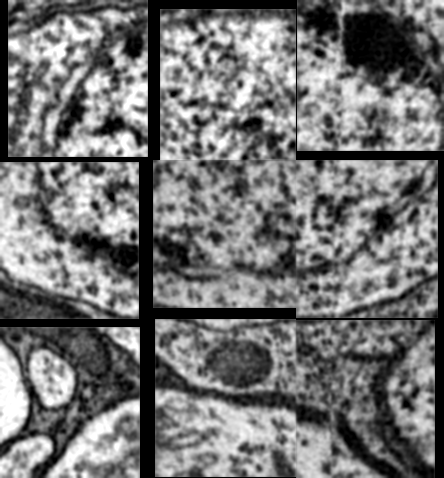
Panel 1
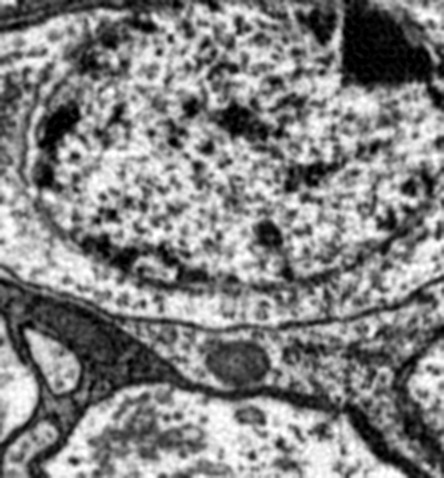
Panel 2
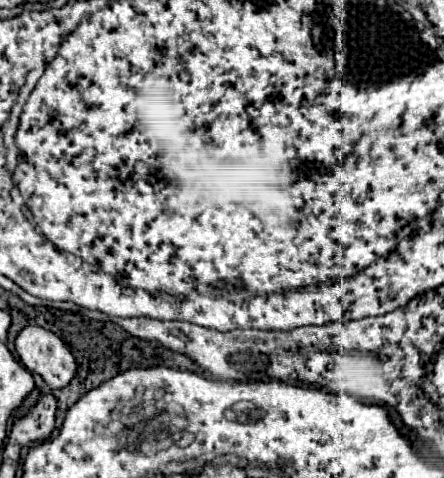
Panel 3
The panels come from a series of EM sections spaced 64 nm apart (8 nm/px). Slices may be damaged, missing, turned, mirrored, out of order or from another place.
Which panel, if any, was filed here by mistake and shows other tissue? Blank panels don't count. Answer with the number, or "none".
none

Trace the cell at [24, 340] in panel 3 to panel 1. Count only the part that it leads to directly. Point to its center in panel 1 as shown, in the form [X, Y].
[54, 379]

